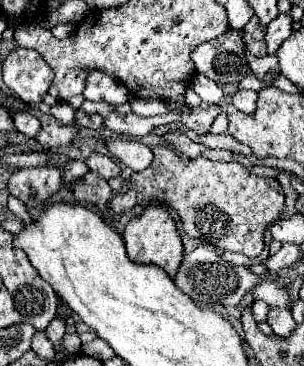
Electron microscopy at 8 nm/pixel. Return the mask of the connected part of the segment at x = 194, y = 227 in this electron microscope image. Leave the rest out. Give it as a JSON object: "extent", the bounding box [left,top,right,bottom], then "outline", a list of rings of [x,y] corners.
{"extent":[112,145,284,257],"outline":[[[156,145],[152,149],[152,153],[154,153],[152,165],[140,173],[132,173],[128,191],[122,195],[116,195],[112,199],[114,213],[126,213],[136,203],[138,205],[140,203],[164,203],[180,215],[182,227],[190,237],[198,237],[206,243],[218,245],[224,251],[236,251],[236,253],[244,253],[248,257],[258,257],[262,253],[262,249],[264,249],[262,233],[270,223],[278,221],[278,217],[284,209],[284,191],[276,179],[252,175],[240,163],[214,163],[204,157],[184,161],[180,155],[176,155],[174,149],[164,147],[164,145]]]}

